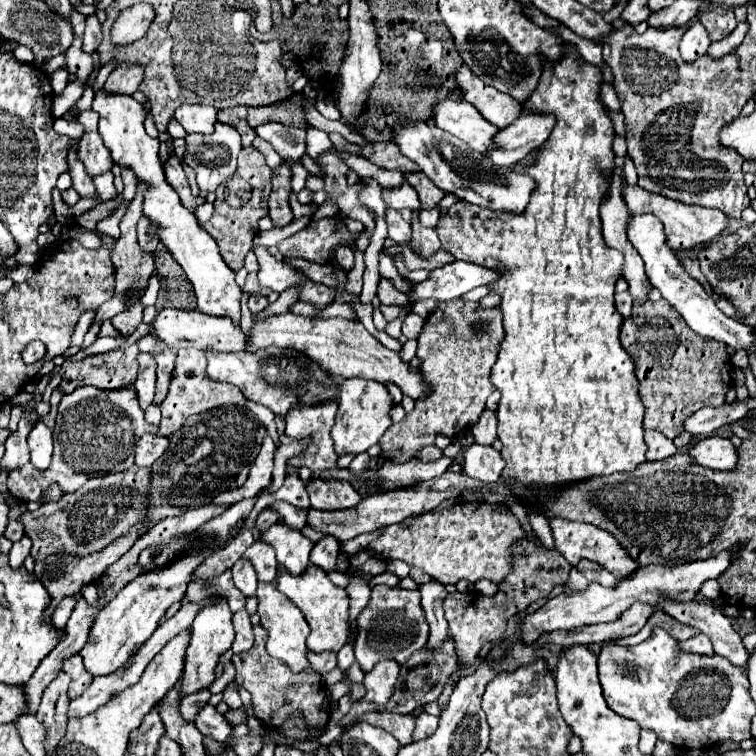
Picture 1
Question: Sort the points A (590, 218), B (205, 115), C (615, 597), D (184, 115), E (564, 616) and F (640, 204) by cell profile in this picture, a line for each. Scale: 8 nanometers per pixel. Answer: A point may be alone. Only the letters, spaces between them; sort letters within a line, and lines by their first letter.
A
B D
C E
F

